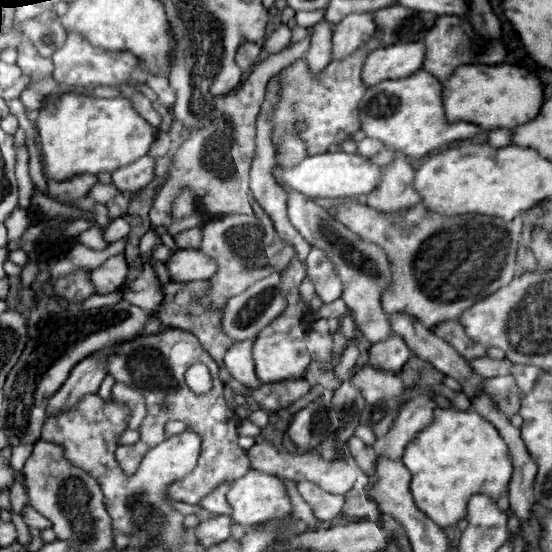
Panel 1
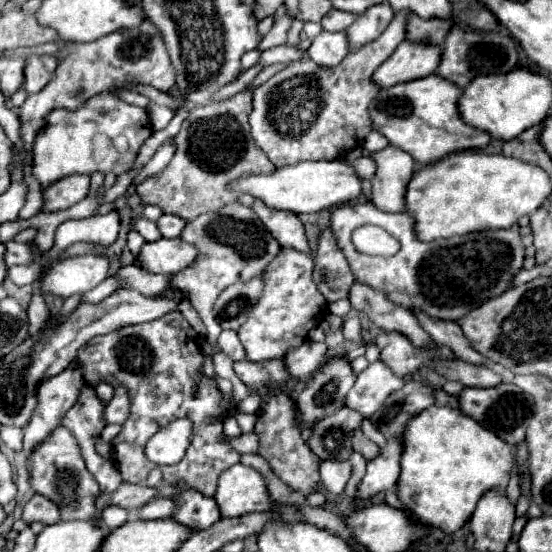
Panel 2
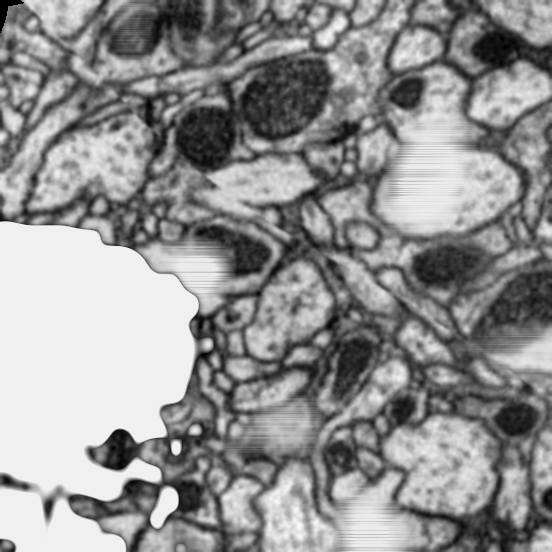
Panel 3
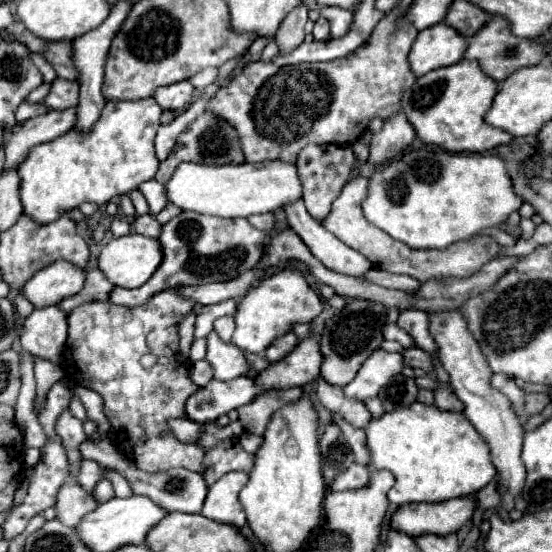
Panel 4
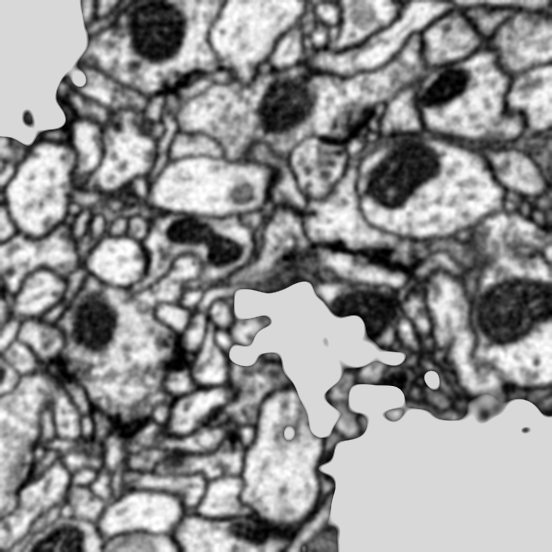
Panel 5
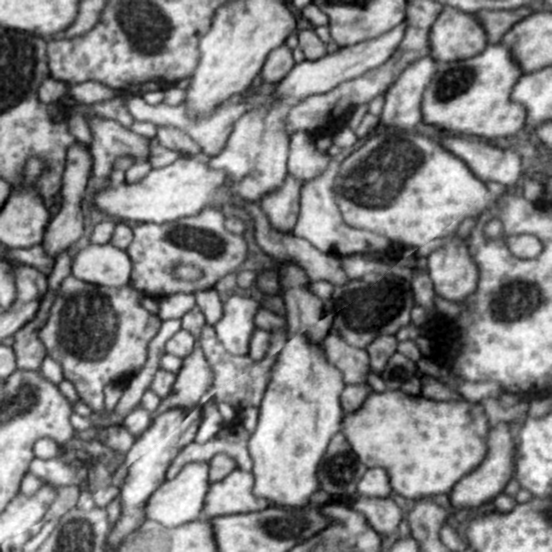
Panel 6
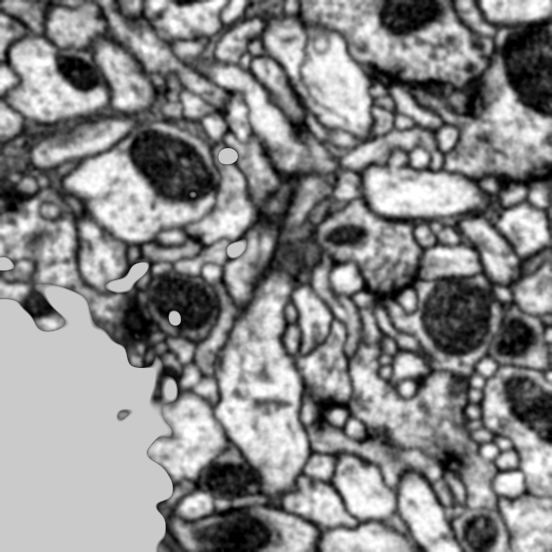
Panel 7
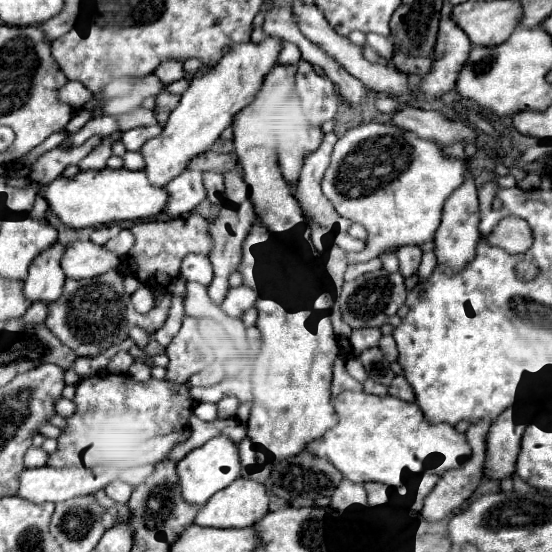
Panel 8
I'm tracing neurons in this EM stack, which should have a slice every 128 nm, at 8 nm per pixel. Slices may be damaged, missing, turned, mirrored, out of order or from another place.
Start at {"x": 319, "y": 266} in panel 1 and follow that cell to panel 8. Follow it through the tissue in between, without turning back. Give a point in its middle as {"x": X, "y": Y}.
{"x": 320, "y": 99}

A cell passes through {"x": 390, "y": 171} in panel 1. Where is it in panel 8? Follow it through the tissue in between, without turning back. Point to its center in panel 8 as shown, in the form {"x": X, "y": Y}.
{"x": 453, "y": 49}

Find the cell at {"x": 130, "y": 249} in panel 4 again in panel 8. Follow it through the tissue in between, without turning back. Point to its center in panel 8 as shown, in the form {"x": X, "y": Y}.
{"x": 81, "y": 260}

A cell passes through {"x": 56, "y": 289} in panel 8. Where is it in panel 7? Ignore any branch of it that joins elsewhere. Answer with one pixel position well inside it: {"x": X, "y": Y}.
{"x": 502, "y": 266}

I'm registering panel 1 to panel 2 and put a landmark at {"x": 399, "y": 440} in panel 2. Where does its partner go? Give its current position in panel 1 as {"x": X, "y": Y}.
{"x": 394, "y": 429}

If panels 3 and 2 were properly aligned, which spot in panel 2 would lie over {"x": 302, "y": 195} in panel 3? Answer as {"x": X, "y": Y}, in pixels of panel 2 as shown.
{"x": 311, "y": 202}

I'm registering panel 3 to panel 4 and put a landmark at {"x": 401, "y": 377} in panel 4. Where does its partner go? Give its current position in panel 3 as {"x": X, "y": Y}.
{"x": 410, "y": 384}

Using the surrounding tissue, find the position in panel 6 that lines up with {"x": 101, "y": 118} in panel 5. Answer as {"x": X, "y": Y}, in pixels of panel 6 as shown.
{"x": 93, "y": 123}

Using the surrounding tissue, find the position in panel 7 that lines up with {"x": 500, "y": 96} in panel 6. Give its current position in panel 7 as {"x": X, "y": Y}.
{"x": 43, "y": 91}

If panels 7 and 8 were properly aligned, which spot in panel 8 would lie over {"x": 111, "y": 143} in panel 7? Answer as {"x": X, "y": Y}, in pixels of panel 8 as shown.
{"x": 440, "y": 143}

